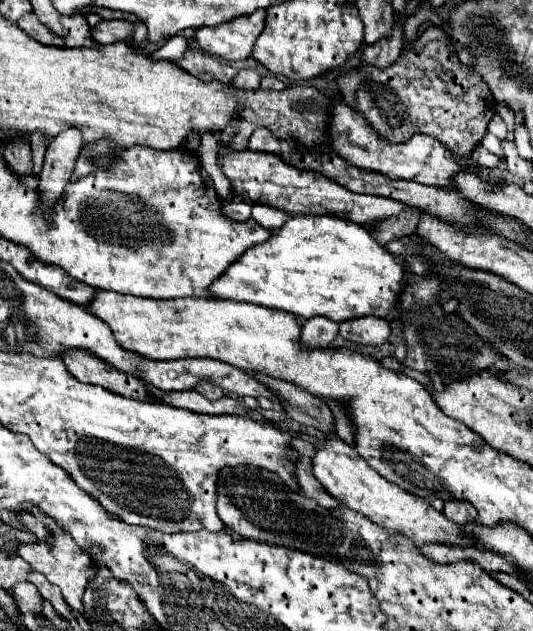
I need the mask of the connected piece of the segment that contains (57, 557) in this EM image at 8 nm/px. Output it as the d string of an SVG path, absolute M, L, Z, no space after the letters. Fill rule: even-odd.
M45 517L45 525L49 525L49 529L53 529L53 545L49 543L31 543L31 545L21 545L19 553L21 557L39 573L43 573L53 585L57 585L65 597L65 601L69 603L69 607L81 615L85 615L85 607L83 607L83 593L89 585L89 581L95 577L95 569L93 569L93 559L81 551L81 547L73 541L73 537L63 531L57 521L53 521L51 517Z

